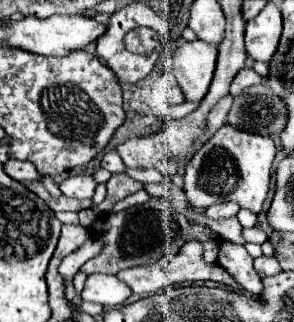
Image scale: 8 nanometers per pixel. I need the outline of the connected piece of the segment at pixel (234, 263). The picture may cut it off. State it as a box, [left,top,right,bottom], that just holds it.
[218,240,263,296]

